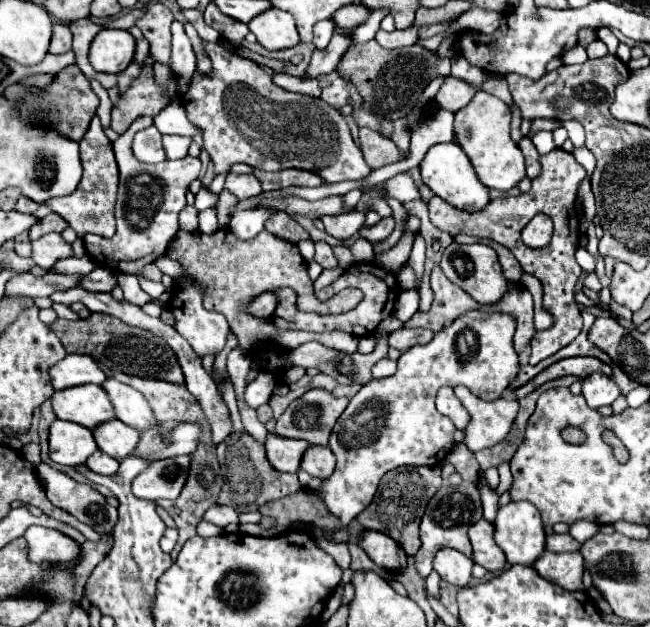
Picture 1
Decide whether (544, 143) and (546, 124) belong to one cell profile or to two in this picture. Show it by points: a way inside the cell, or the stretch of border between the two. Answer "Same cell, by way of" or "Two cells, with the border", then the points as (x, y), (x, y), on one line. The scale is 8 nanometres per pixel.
Two cells, with the border (532, 140), (534, 138), (534, 135), (536, 133), (539, 133), (540, 131), (553, 132)

